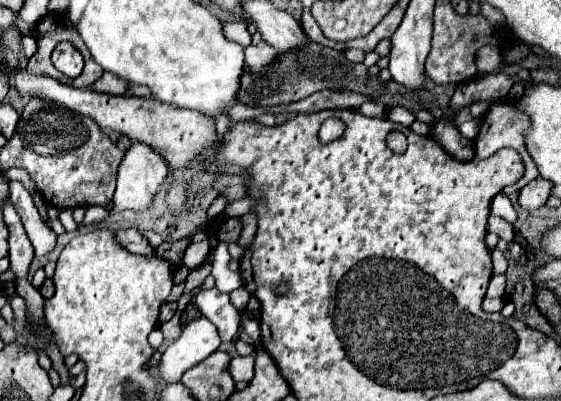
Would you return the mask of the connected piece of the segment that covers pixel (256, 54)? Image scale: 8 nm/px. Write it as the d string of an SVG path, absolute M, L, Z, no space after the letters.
M250 44L244 48L244 56L246 56L246 66L252 70L260 70L262 66L270 64L276 58L276 48L272 48L270 44Z

